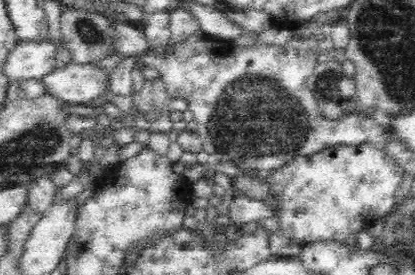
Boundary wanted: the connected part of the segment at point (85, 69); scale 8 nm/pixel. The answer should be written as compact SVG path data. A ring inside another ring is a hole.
M75 61L63 67L55 67L45 74L41 74L37 81L43 87L43 94L53 97L56 101L65 104L88 104L98 95L103 94L105 85L109 83L109 74L103 69L96 68L91 62L77 63Z

